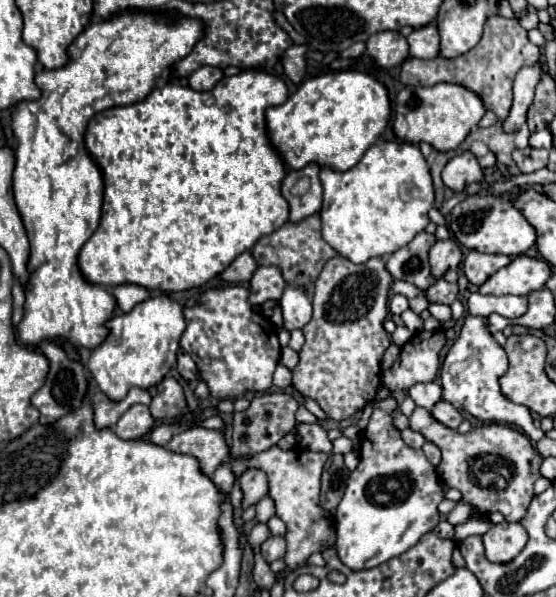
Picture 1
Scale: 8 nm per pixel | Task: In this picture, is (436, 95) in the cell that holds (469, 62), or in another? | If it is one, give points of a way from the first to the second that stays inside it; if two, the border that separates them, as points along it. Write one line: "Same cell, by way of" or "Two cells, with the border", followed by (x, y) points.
Two cells, with the border (406, 86), (431, 87), (440, 83), (460, 84), (481, 97), (486, 111)

